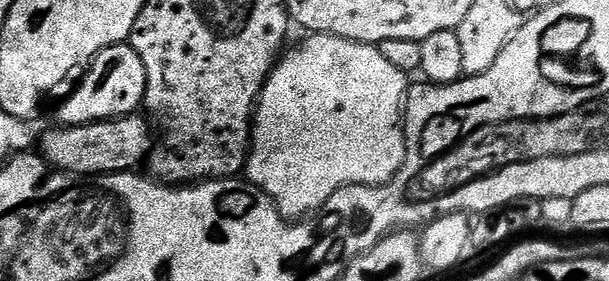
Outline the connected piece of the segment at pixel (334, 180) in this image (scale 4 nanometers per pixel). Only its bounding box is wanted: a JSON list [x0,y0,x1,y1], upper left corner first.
[246,34,410,218]

